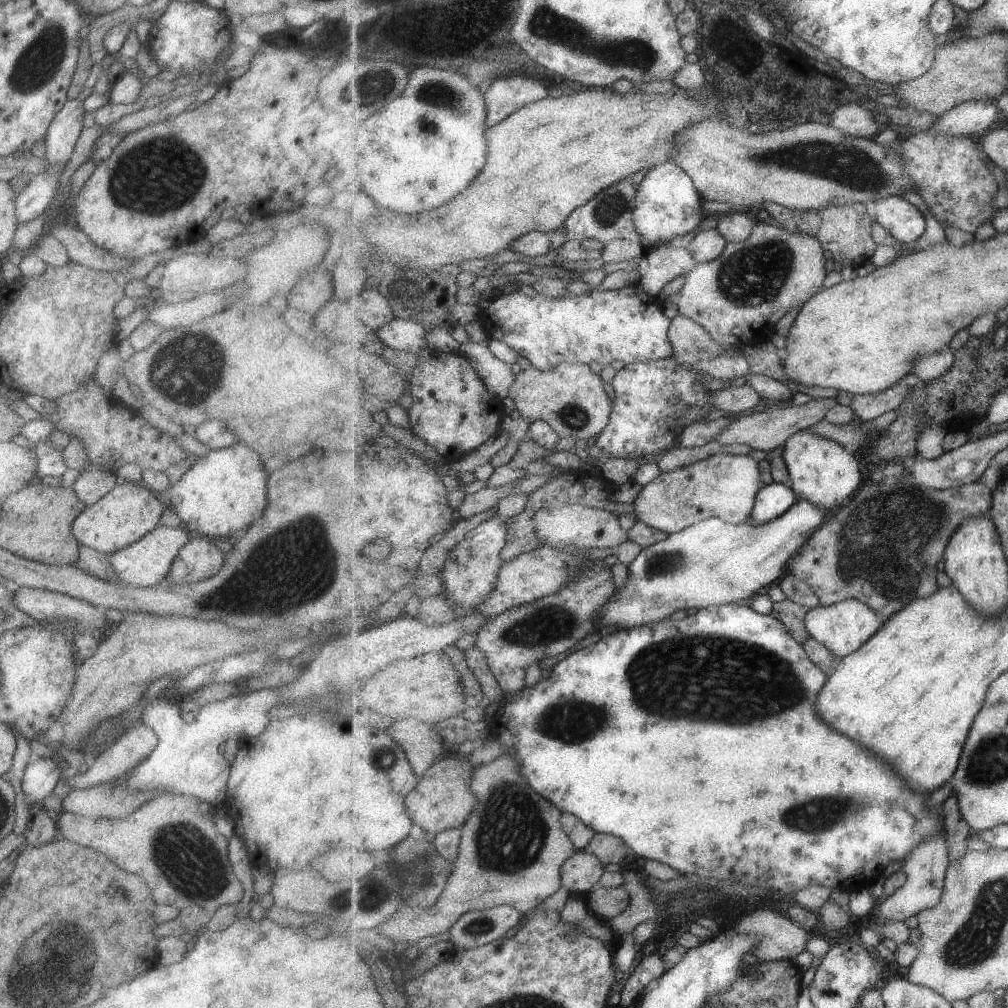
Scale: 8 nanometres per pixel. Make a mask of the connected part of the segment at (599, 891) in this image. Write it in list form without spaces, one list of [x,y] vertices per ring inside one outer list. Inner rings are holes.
[[[623,885],[617,888],[594,888],[585,898],[583,894],[569,892],[569,898],[582,898],[587,900],[591,915],[598,918],[613,918],[619,916],[629,906],[629,892]]]

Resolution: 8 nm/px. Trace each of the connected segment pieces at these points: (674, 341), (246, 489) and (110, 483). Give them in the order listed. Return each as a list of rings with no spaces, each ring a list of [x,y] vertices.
[[[681,314],[672,320],[669,340],[679,364],[713,360],[723,356],[725,348],[729,348],[729,345],[719,344],[703,326]]]
[[[233,444],[227,448],[208,451],[206,454],[197,456],[191,468],[167,490],[170,495],[170,507],[179,516],[181,525],[196,536],[206,536],[216,541],[219,538],[230,539],[233,532],[241,528],[249,528],[255,520],[261,518],[261,508],[265,506],[265,472],[261,466],[259,456],[243,446]]]
[[[104,468],[95,471],[83,470],[69,487],[79,502],[91,506],[115,486],[115,477],[116,473],[106,471]]]

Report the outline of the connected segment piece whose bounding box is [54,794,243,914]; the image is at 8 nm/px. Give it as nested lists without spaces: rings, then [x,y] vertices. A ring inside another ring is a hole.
[[[160,794],[149,798],[125,818],[87,818],[71,812],[61,812],[55,819],[57,836],[104,854],[115,866],[140,876],[149,887],[152,899],[160,905],[171,905],[178,911],[188,906],[200,906],[212,914],[223,904],[236,905],[243,896],[243,886],[237,880],[227,859],[227,842],[213,824],[205,802],[185,795]]]

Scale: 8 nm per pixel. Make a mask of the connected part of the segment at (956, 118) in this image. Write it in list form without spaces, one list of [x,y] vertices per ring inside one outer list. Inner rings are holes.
[[[997,100],[965,101],[939,115],[932,126],[949,136],[971,136],[994,128],[999,116],[1001,108]]]

